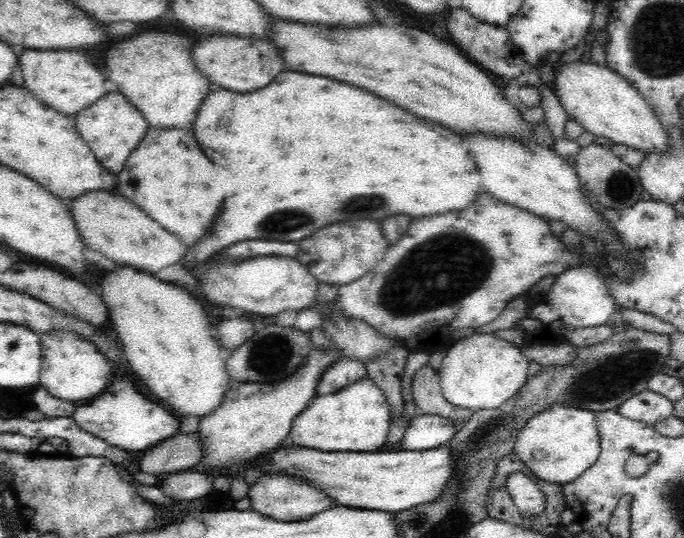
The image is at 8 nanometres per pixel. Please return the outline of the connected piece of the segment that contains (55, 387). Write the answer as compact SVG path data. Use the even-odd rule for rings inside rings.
M48 330L44 334L38 334L38 337L42 356L39 384L47 389L50 396L75 405L88 402L94 396L102 394L113 380L113 365L92 345L92 342L76 335L75 332Z

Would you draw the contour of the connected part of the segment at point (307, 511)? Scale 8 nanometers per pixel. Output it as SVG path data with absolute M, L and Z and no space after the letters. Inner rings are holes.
M288 473L262 474L249 486L247 494L250 509L277 521L296 522L309 519L311 516L328 510L333 505L332 499L320 487L304 481L302 477Z

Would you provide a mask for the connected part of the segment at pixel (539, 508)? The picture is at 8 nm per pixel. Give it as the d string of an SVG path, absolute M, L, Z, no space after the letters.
M514 472L507 476L505 485L516 492L519 513L523 518L532 518L544 512L546 497L536 481L522 472Z

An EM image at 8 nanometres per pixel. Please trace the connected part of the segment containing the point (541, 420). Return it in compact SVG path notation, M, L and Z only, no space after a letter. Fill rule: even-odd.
M552 405L549 408L550 410L544 410L526 422L516 437L514 452L537 478L564 485L578 478L598 460L600 437L594 415L596 412L564 405ZM534 452L542 452L544 458L534 459Z

